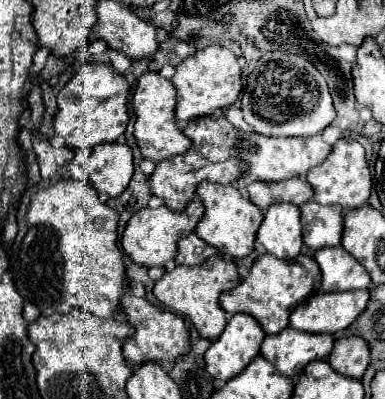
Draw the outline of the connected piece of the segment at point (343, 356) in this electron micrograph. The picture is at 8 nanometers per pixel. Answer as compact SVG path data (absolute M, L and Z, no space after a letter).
M357 336L337 340L327 362L335 372L359 380L369 366L369 346L363 338Z

